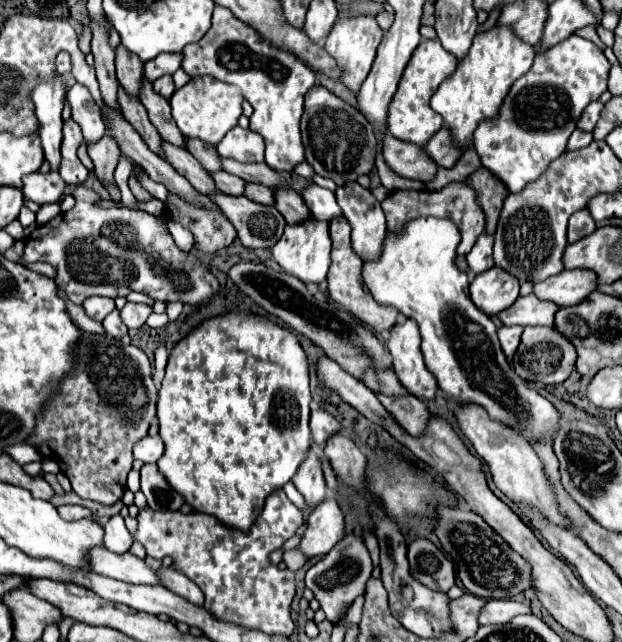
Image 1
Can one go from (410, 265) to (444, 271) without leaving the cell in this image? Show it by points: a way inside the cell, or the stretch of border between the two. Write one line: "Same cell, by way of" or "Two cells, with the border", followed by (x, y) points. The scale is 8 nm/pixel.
Same cell, by way of (427, 270)

